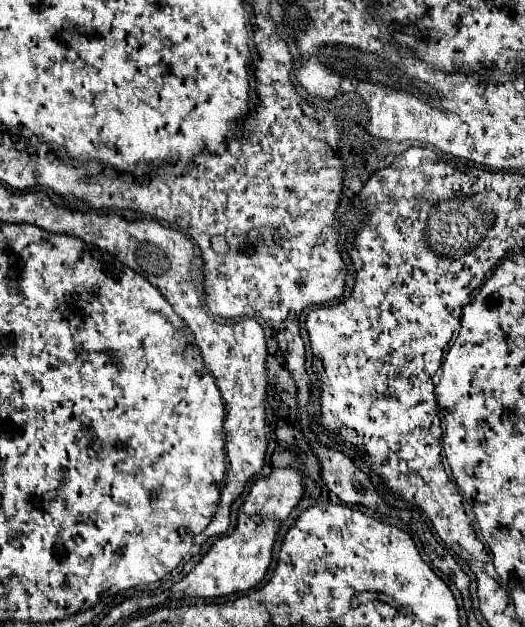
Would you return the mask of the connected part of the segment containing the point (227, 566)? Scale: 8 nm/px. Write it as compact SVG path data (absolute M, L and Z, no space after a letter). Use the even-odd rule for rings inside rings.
M285 467L275 469L269 477L257 479L249 487L249 495L239 509L237 527L231 535L217 539L209 553L179 581L171 587L173 593L181 593L183 597L221 597L237 591L247 591L259 585L267 573L273 555L273 543L281 523L291 515L297 503L305 493L305 477L299 469Z

